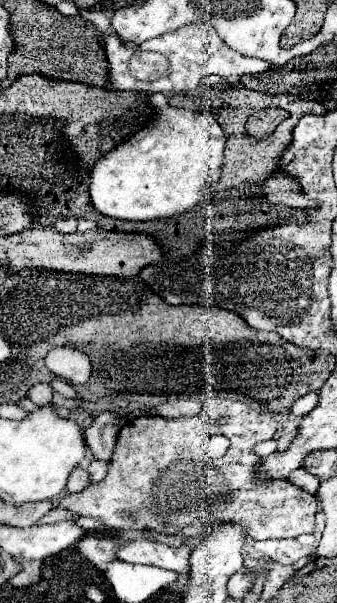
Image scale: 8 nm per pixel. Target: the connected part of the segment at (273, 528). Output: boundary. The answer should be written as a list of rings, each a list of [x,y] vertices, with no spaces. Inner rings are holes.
[[[233,402],[231,410],[229,410],[229,414],[227,414],[227,420],[229,420],[227,424],[219,424],[219,426],[217,426],[215,420],[209,418],[209,416],[193,416],[193,418],[141,416],[141,418],[135,418],[135,420],[127,422],[127,424],[121,428],[121,432],[119,432],[117,446],[115,446],[115,452],[113,452],[113,458],[111,458],[109,472],[107,472],[105,480],[101,480],[101,482],[97,482],[97,484],[91,484],[91,488],[83,490],[83,492],[79,492],[79,494],[67,494],[67,496],[63,496],[63,498],[59,500],[59,508],[65,508],[65,510],[69,510],[69,512],[73,512],[73,514],[77,514],[77,516],[89,516],[89,518],[95,518],[95,520],[101,522],[101,528],[103,528],[103,530],[109,530],[109,532],[113,532],[113,534],[117,534],[119,530],[137,530],[137,532],[151,530],[151,532],[157,532],[157,534],[177,536],[179,540],[189,540],[189,538],[199,540],[199,520],[201,520],[201,530],[205,530],[203,534],[211,534],[211,532],[217,528],[217,524],[227,524],[227,522],[229,522],[229,524],[239,524],[239,526],[243,526],[243,532],[245,532],[249,538],[253,538],[253,540],[297,538],[297,536],[301,536],[301,534],[311,532],[311,530],[315,528],[315,514],[317,514],[317,502],[315,502],[313,494],[309,494],[309,492],[297,488],[297,486],[291,484],[289,480],[265,478],[265,476],[261,476],[261,474],[257,472],[259,466],[261,466],[261,456],[255,454],[255,448],[253,448],[253,446],[257,446],[261,440],[269,440],[269,438],[273,438],[273,434],[275,434],[275,430],[277,430],[277,422],[275,422],[273,414],[271,414],[271,412],[255,412],[255,410],[251,410],[245,402]],[[213,432],[223,434],[223,436],[227,436],[227,438],[231,440],[231,446],[229,446],[229,450],[225,452],[225,456],[215,458],[215,460],[209,458],[209,456],[205,456],[205,452],[203,452],[203,448],[201,448],[203,442],[205,442]]]

